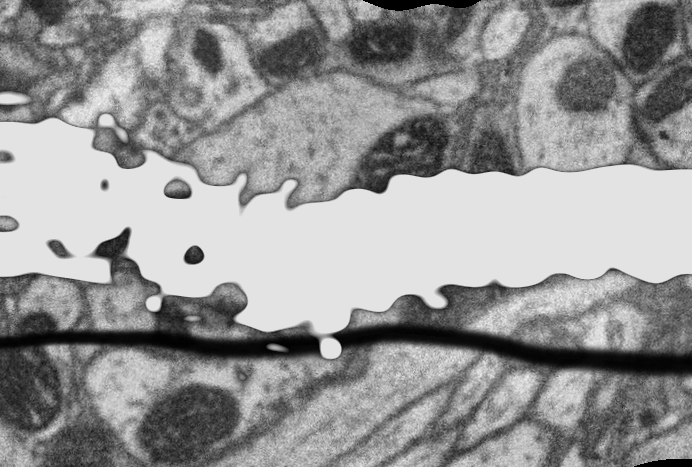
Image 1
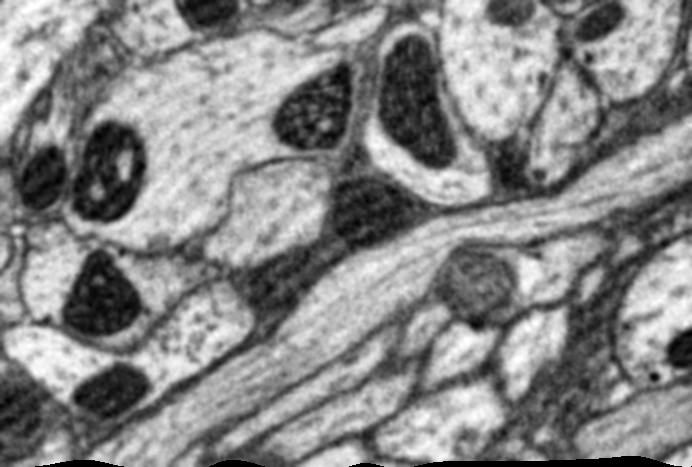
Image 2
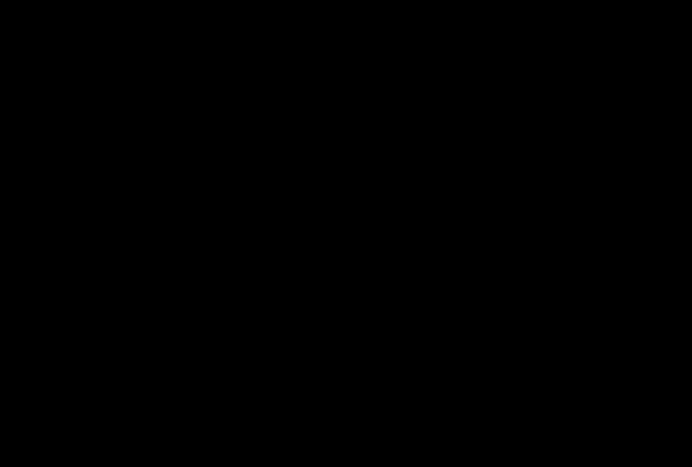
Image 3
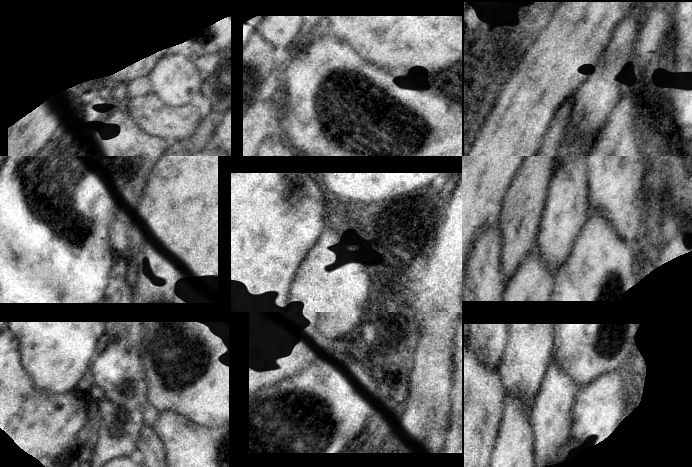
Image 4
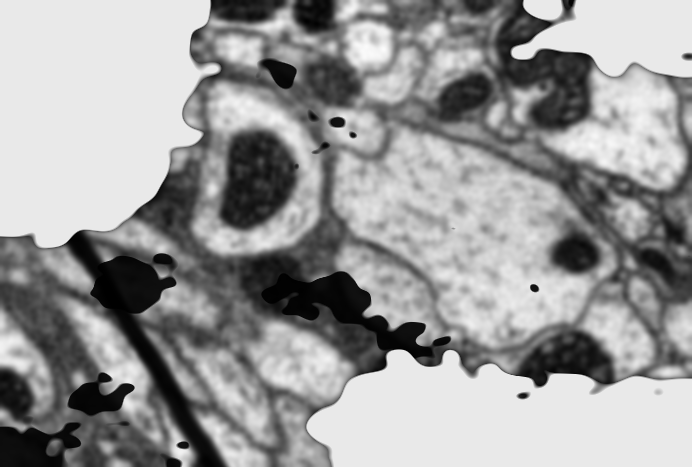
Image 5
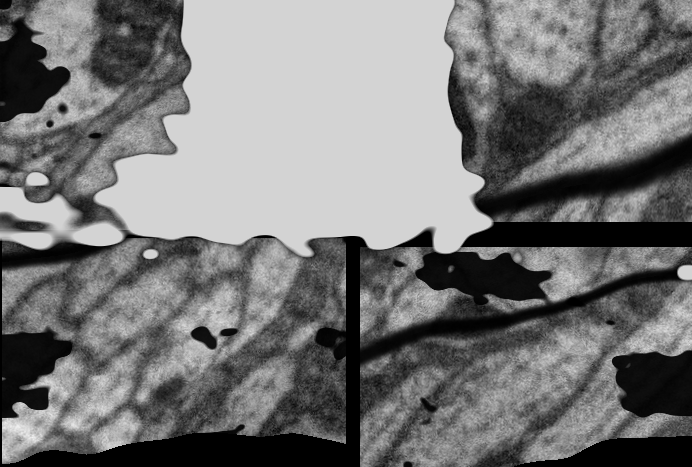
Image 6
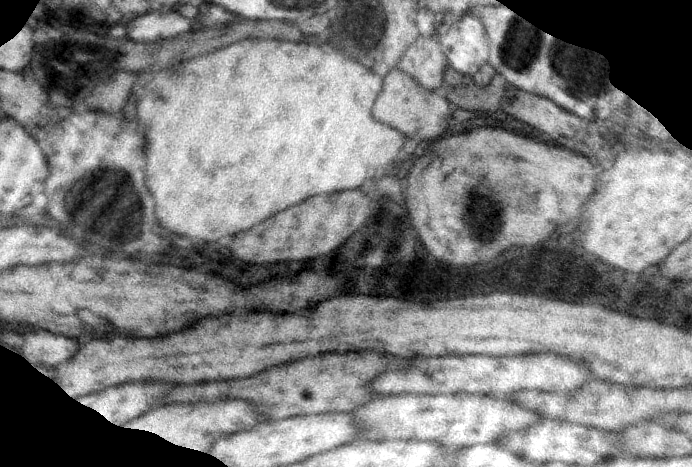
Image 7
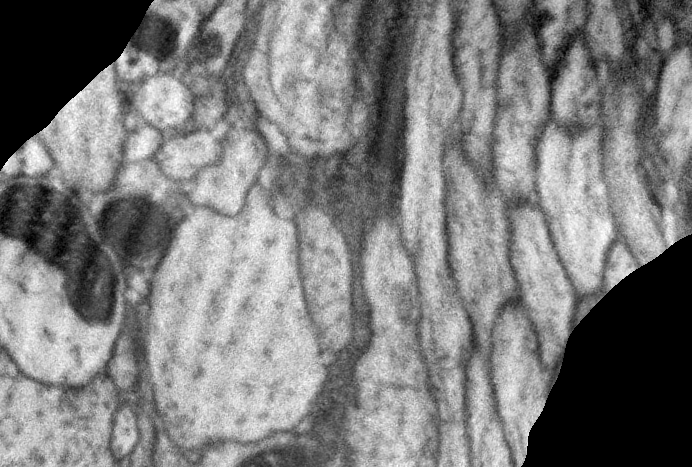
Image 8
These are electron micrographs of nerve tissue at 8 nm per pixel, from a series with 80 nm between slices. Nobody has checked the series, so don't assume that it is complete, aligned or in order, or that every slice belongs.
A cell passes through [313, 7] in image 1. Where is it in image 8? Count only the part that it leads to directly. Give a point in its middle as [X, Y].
[183, 158]

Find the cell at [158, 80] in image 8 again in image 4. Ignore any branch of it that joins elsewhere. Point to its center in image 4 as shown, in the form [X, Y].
[176, 80]

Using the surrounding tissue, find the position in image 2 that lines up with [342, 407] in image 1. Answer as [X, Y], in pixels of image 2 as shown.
[258, 374]

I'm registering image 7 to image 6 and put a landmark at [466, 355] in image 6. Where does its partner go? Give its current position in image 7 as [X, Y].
[75, 246]

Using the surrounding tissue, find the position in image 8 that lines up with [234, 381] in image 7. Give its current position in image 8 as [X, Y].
[480, 356]

